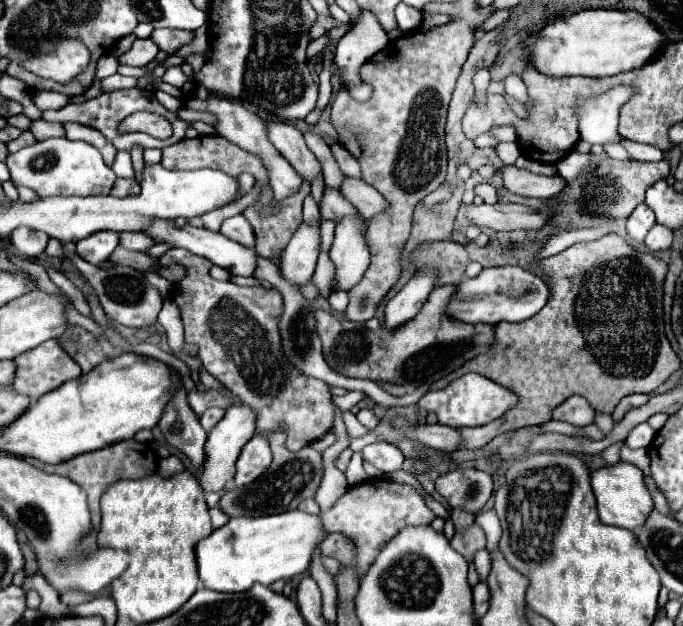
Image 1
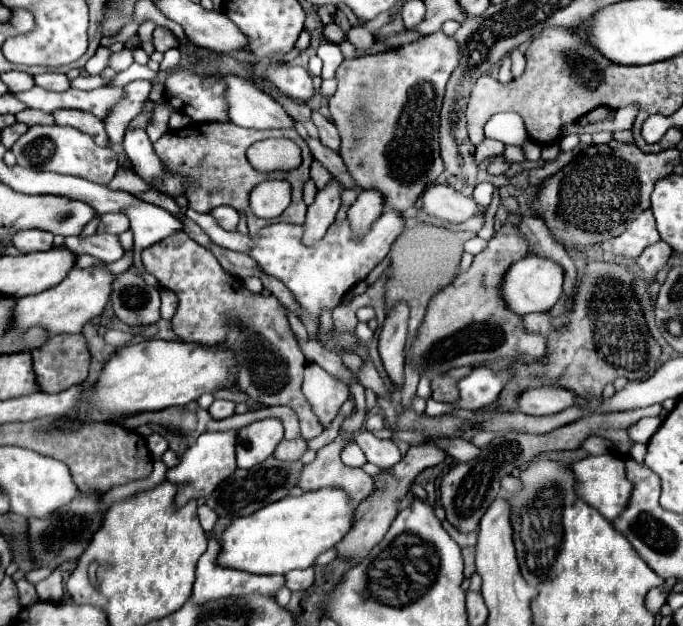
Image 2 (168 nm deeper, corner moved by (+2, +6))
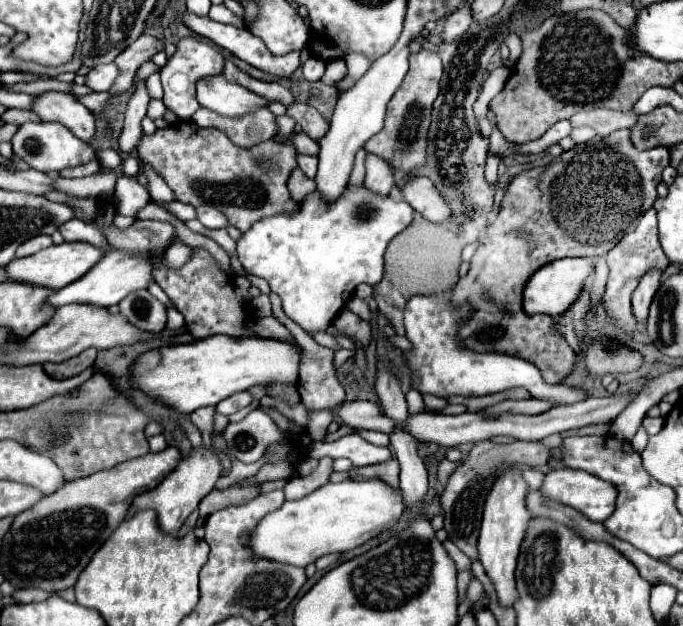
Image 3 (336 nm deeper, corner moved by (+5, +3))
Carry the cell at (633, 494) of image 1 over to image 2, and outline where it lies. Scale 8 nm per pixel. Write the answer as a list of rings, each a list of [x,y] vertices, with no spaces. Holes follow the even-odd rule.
[[[605,453],[599,457],[589,455],[583,461],[577,461],[571,465],[573,473],[577,477],[577,493],[581,499],[585,499],[593,509],[597,509],[605,519],[615,521],[627,507],[627,501],[631,499],[633,493],[633,481],[627,479],[627,469],[625,469],[625,459],[613,453]]]

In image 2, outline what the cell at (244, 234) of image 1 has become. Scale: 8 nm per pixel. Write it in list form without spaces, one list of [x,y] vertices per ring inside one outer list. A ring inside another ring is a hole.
[[[221,205],[217,209],[211,211],[213,219],[225,229],[225,231],[235,231],[237,229],[237,223],[239,223],[239,213],[233,209],[233,207],[227,207],[227,205]]]

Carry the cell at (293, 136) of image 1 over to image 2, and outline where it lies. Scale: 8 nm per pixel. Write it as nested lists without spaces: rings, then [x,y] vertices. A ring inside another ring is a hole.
[[[231,75],[231,77],[225,77],[225,83],[229,89],[229,93],[225,93],[225,99],[229,101],[231,123],[241,125],[245,129],[293,129],[295,127],[295,121],[289,117],[289,113],[277,101],[273,101],[273,97],[257,89],[253,81]]]

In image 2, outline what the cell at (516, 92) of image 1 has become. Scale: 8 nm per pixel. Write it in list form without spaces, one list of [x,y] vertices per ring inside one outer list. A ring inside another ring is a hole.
[[[515,49],[515,51],[511,53],[511,61],[513,61],[513,65],[511,65],[511,73],[513,73],[513,77],[517,79],[517,77],[521,77],[523,69],[525,69],[525,57]]]

